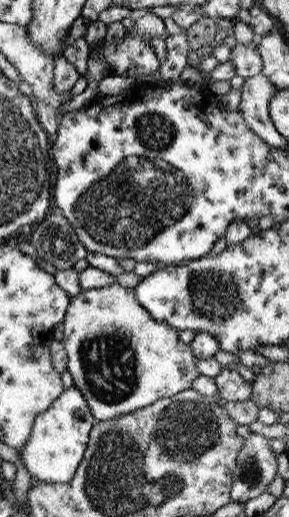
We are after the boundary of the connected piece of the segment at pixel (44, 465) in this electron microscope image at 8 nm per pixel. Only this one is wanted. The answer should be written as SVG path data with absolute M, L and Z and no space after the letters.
M73 386L63 392L34 419L28 439L19 451L19 458L29 476L42 483L65 483L75 474L95 420L81 393Z

